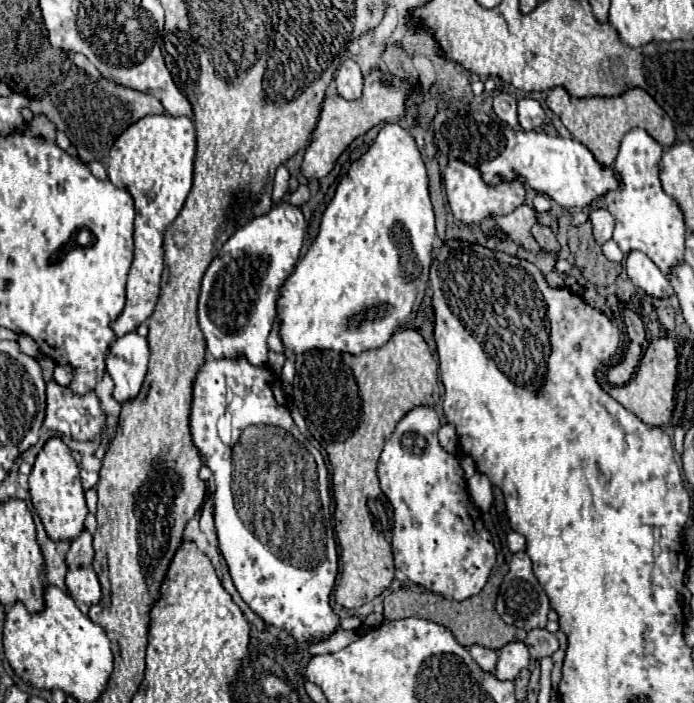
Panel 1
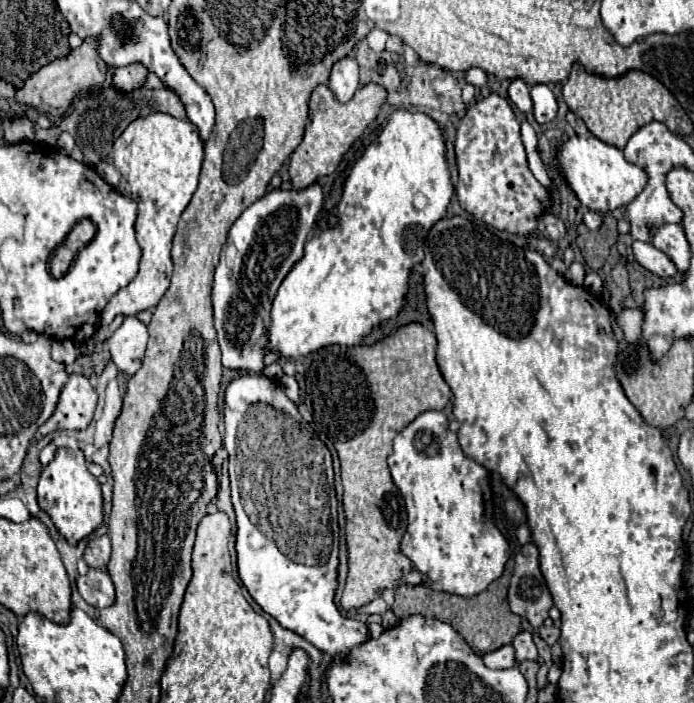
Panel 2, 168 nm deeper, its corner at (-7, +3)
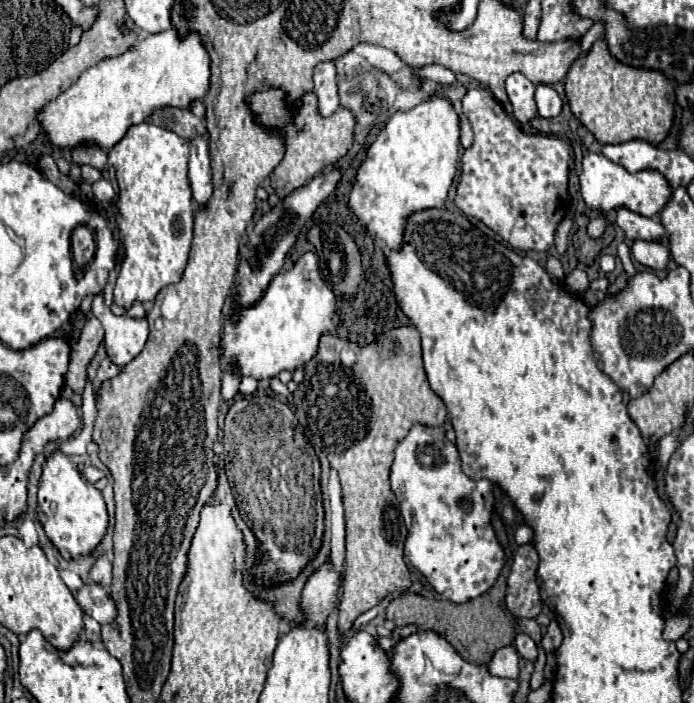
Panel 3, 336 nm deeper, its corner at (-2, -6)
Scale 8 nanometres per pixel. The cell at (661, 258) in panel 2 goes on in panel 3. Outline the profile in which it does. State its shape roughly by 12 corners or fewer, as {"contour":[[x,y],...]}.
{"contour":[[636,240],[632,256],[664,270],[670,250],[662,240]]}

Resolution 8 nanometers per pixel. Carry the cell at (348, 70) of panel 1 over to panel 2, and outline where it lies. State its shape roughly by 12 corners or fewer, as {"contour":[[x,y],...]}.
{"contour":[[353,55],[335,63],[329,87],[339,101],[349,101],[359,85]]}

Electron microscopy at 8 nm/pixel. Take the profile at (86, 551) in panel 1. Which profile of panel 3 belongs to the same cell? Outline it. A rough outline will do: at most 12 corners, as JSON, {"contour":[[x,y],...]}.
{"contour":[[100,556],[90,570],[90,580],[106,588],[112,584],[112,562]]}

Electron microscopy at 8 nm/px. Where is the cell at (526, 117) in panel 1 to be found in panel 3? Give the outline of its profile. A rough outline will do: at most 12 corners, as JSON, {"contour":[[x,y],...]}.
{"contour":[[548,84],[538,86],[536,104],[542,118],[554,118],[564,106]]}

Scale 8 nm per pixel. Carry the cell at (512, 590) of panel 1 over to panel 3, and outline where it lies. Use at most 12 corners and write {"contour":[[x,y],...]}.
{"contour":[[532,544],[514,554],[506,606],[514,616],[542,610]]}

